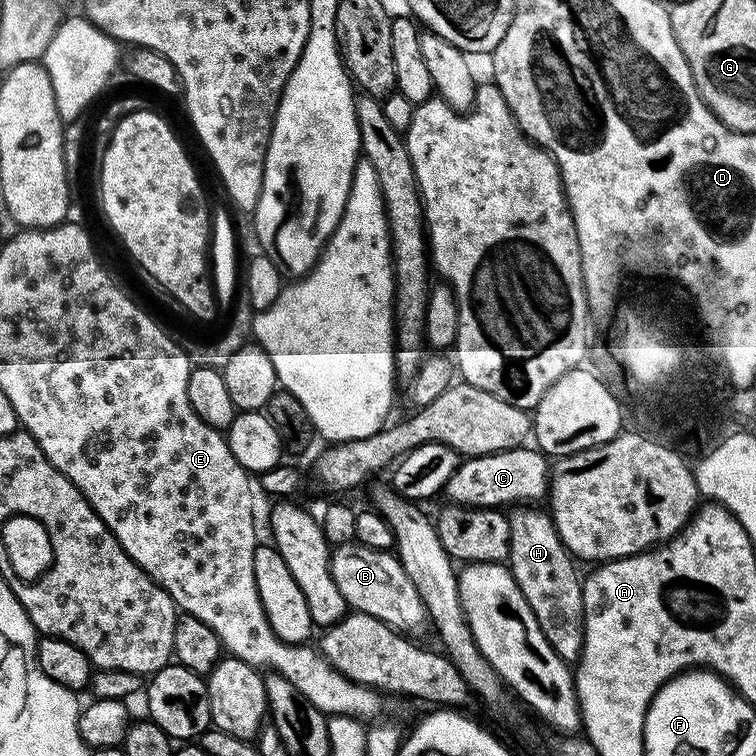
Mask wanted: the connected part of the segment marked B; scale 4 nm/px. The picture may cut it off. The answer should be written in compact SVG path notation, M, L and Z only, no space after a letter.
M355 542L342 544L331 553L330 567L349 609L372 615L395 630L416 628L426 620L424 603L418 590L414 590L414 582L410 582L406 570L391 551L376 552Z

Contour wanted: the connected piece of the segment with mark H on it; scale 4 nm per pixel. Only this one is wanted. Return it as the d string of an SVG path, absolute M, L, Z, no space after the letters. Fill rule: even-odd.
M516 506L507 513L508 525L510 526L510 550L508 551L507 565L512 570L512 577L518 582L518 586L522 590L522 594L526 598L526 602L530 602L530 610L534 610L534 618L538 618L538 626L542 626L542 634L546 638L546 642L550 642L550 646L556 653L566 662L575 662L580 659L580 652L584 649L584 589L582 587L581 577L576 577L577 565L574 563L574 557L569 552L568 547L562 542L562 538L556 532L556 527L552 521L551 515L547 511L539 512L536 506Z

